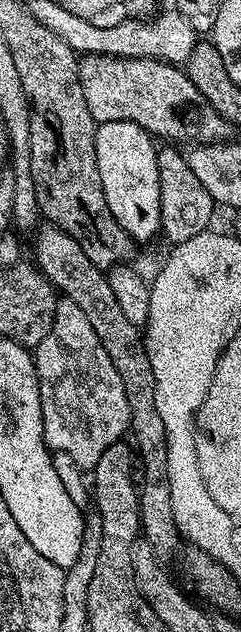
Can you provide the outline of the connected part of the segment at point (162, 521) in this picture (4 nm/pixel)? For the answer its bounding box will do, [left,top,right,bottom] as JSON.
[33,224,180,560]

